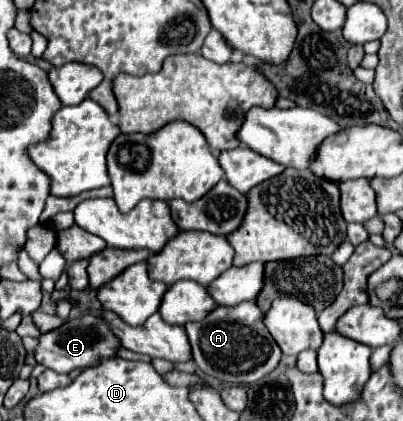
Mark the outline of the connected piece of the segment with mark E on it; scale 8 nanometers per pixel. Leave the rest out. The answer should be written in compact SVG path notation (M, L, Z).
M89 314L89 316L69 320L67 324L63 324L57 330L41 334L33 356L35 356L37 364L43 364L45 368L51 368L51 370L61 372L61 374L69 374L73 368L83 370L87 366L95 366L101 358L113 358L119 346L121 344L113 336L113 332L109 330L107 322L101 316L91 316Z

